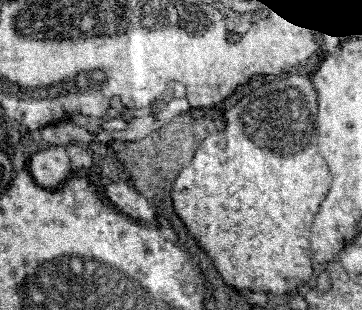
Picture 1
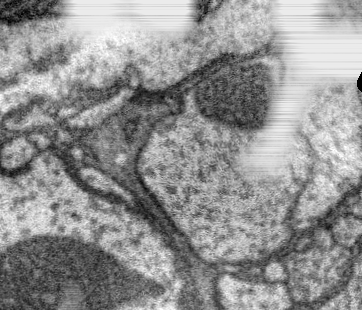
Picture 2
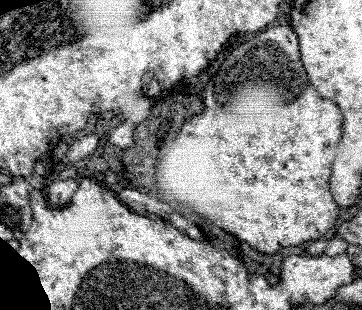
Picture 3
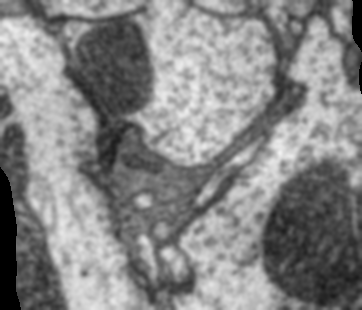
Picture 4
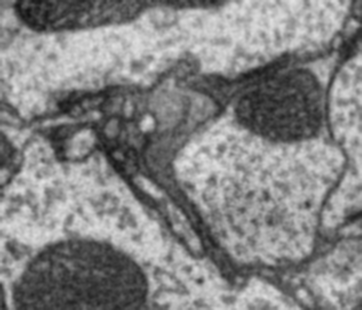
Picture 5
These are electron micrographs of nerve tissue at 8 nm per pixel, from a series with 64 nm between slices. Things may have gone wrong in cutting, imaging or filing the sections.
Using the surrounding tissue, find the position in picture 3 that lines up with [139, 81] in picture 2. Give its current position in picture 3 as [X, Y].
[158, 85]

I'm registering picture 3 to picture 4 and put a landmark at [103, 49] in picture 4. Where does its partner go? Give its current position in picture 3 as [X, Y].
[273, 69]

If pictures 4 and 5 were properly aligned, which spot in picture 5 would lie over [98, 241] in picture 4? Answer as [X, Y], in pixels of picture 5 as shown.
[106, 71]

